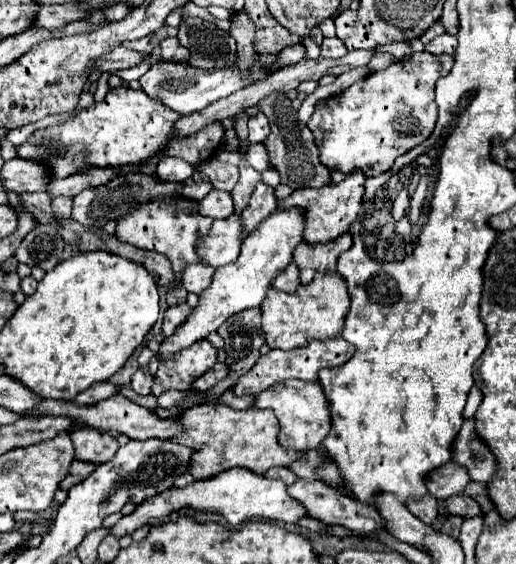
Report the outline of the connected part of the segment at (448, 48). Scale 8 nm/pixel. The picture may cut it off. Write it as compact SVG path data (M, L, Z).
M442 34L438 38L434 38L430 44L426 44L426 50L428 52L434 52L434 54L454 54L456 50L456 38L454 36L448 36L448 34Z

